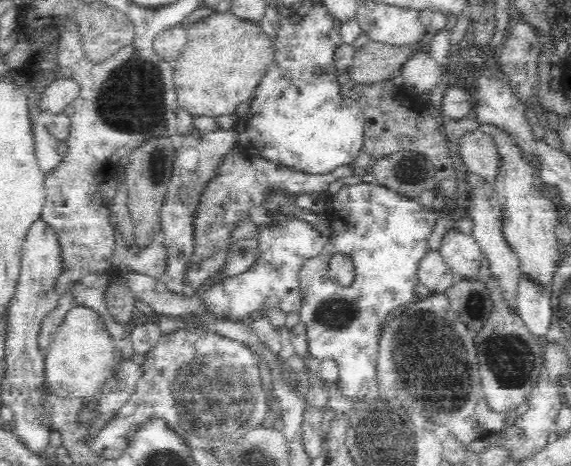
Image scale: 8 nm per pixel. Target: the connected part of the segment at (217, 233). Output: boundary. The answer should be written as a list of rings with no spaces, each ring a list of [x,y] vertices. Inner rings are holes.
[[[240,152],[229,158],[228,167],[214,179],[210,179],[200,195],[200,203],[194,213],[194,251],[191,265],[202,265],[208,257],[218,253],[230,244],[236,223],[250,219],[250,209],[265,205],[268,195],[276,191],[284,192],[293,198],[300,193],[318,194],[326,192],[331,183],[354,175],[354,162],[337,167],[328,175],[308,175],[276,165],[262,157],[242,155]]]

